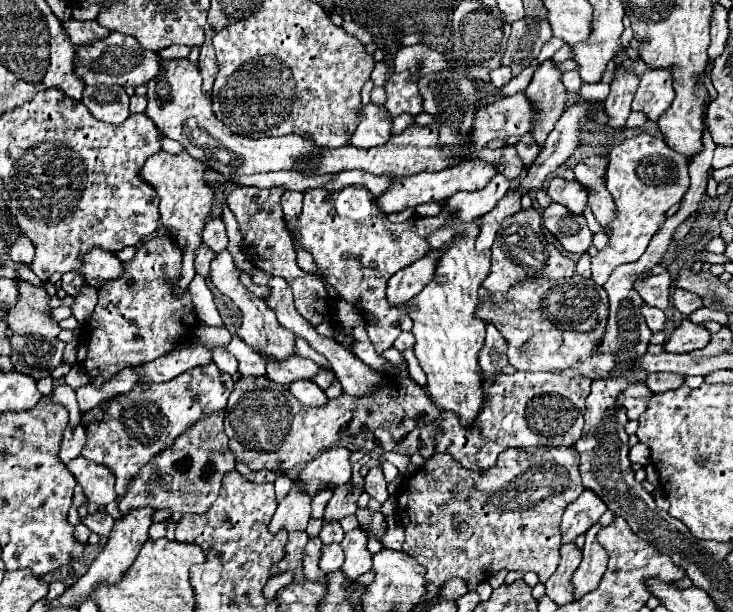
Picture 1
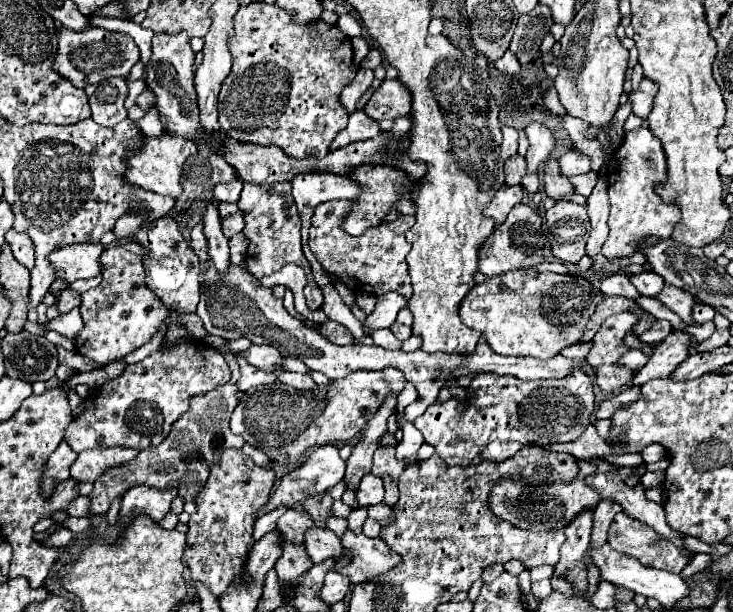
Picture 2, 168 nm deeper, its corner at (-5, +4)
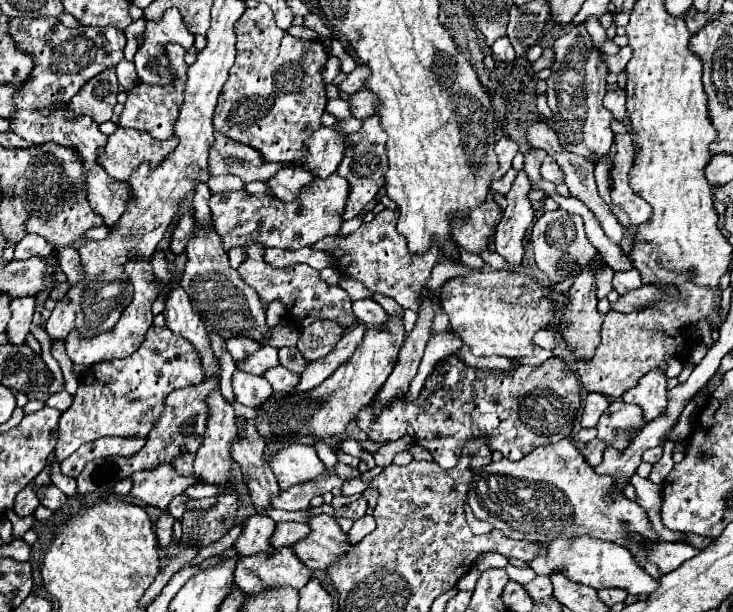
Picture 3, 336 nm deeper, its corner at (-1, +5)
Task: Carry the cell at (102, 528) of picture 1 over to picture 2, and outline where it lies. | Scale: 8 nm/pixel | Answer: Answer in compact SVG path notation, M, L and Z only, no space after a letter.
M83 495L77 497L77 499L73 501L73 505L69 505L67 513L73 515L73 517L93 517L93 515L89 513L89 497L83 497Z

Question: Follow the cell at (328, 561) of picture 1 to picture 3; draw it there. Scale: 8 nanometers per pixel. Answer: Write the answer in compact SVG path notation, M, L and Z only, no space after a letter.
M279 522L277 532L273 532L273 548L293 546L297 540L309 534L309 526L301 522Z

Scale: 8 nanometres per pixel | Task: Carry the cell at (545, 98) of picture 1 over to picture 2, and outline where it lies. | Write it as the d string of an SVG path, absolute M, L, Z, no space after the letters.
M533 121L527 125L525 129L527 137L529 137L529 149L527 149L527 175L521 179L521 185L533 195L539 189L539 177L537 177L537 169L541 163L545 163L553 149L555 149L555 135L541 123Z

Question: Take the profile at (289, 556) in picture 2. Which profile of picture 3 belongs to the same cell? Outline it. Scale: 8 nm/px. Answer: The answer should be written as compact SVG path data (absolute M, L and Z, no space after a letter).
M253 514L241 524L241 536L235 540L235 550L241 556L253 556L265 550L273 550L269 538L275 530L275 522L269 516Z

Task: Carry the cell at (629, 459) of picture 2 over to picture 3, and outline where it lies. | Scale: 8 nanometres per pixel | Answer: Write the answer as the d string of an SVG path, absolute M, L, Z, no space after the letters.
M598 438L591 440L591 442L587 442L587 446L581 448L581 454L585 456L585 462L592 468L597 467L602 461L606 446L607 444Z

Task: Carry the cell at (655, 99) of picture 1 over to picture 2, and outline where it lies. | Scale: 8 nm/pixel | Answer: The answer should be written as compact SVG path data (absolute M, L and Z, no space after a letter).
M647 77L641 81L639 91L631 93L631 105L633 105L633 113L639 115L641 119L647 119L649 109L653 109L653 97L657 95L657 85L653 85L653 81L649 81Z

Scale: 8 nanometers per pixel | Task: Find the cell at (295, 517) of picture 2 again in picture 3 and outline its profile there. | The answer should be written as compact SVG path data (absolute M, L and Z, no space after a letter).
M251 420L237 422L237 440L233 440L233 460L241 466L243 480L249 488L259 514L269 508L269 498L279 492L273 470L265 460L265 440L261 440Z

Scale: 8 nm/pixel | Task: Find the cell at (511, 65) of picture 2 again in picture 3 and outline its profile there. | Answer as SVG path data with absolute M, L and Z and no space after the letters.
M501 36L501 38L497 38L497 40L493 42L491 50L493 50L493 56L495 56L497 60L501 60L501 62L511 62L511 60L515 58L513 46L509 44L509 38L507 38L507 36Z

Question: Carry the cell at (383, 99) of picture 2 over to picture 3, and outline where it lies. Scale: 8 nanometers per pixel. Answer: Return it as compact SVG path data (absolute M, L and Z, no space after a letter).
M365 88L355 92L349 100L349 110L351 110L351 116L353 118L367 118L371 114L377 112L377 96L373 96L373 92L367 92Z

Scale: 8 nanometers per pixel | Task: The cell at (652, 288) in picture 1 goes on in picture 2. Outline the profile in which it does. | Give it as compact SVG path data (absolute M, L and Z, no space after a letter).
M651 271L631 275L629 279L637 287L637 291L641 295L647 295L647 297L657 297L661 293L661 289L665 287L665 279L661 275L657 275L657 273L651 273Z

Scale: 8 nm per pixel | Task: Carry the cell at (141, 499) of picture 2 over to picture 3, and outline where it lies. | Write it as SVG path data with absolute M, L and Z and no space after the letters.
M159 464L157 468L135 472L131 478L133 478L131 496L161 510L167 510L169 502L177 494L199 482L197 474L181 476L171 464Z

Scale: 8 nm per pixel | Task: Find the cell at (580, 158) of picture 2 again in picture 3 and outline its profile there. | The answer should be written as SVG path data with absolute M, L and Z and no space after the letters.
M547 156L545 160L543 160L543 164L541 164L541 176L545 178L545 180L549 180L549 182L561 182L563 180L563 172L561 172L561 168Z

